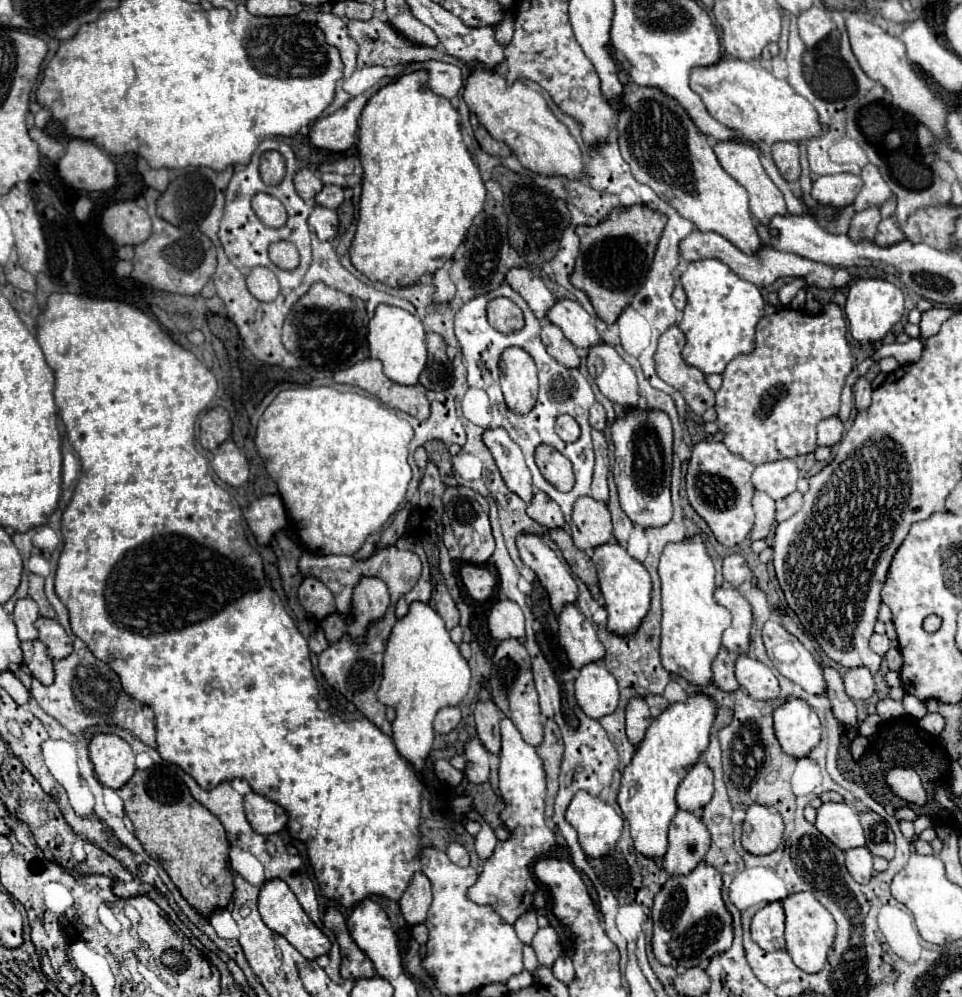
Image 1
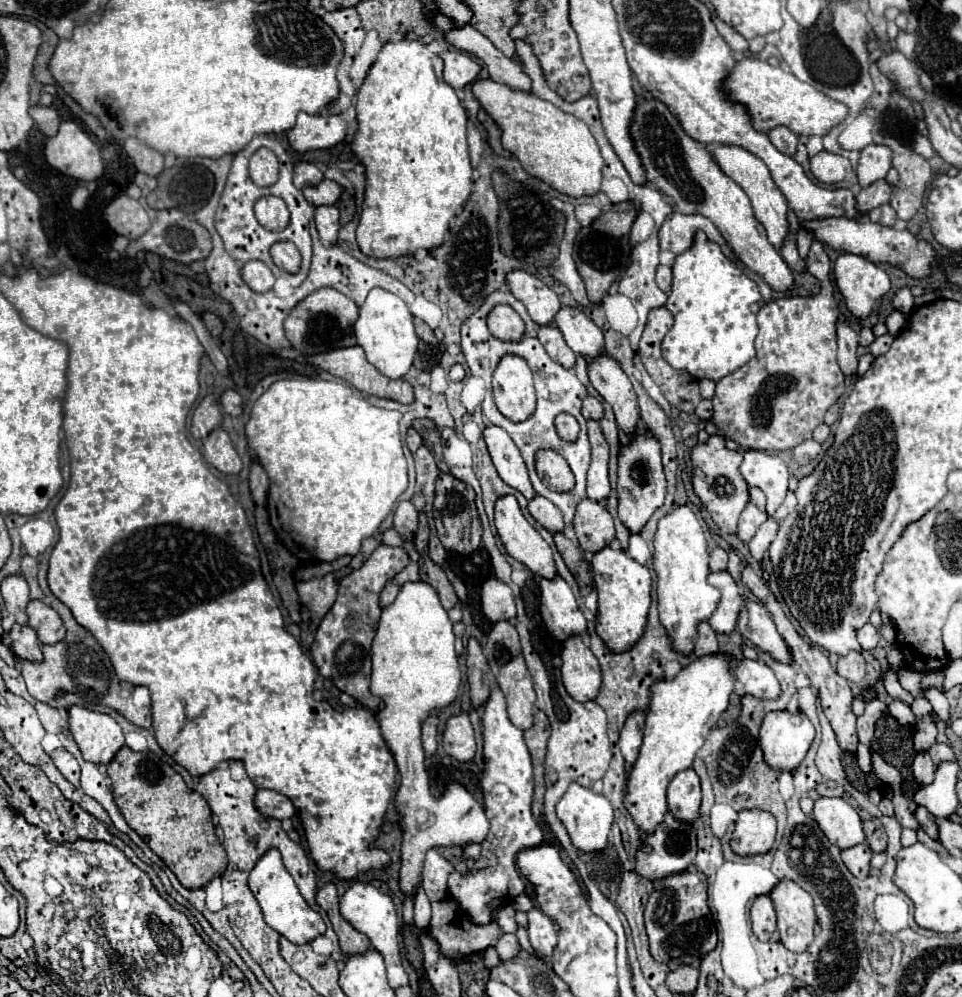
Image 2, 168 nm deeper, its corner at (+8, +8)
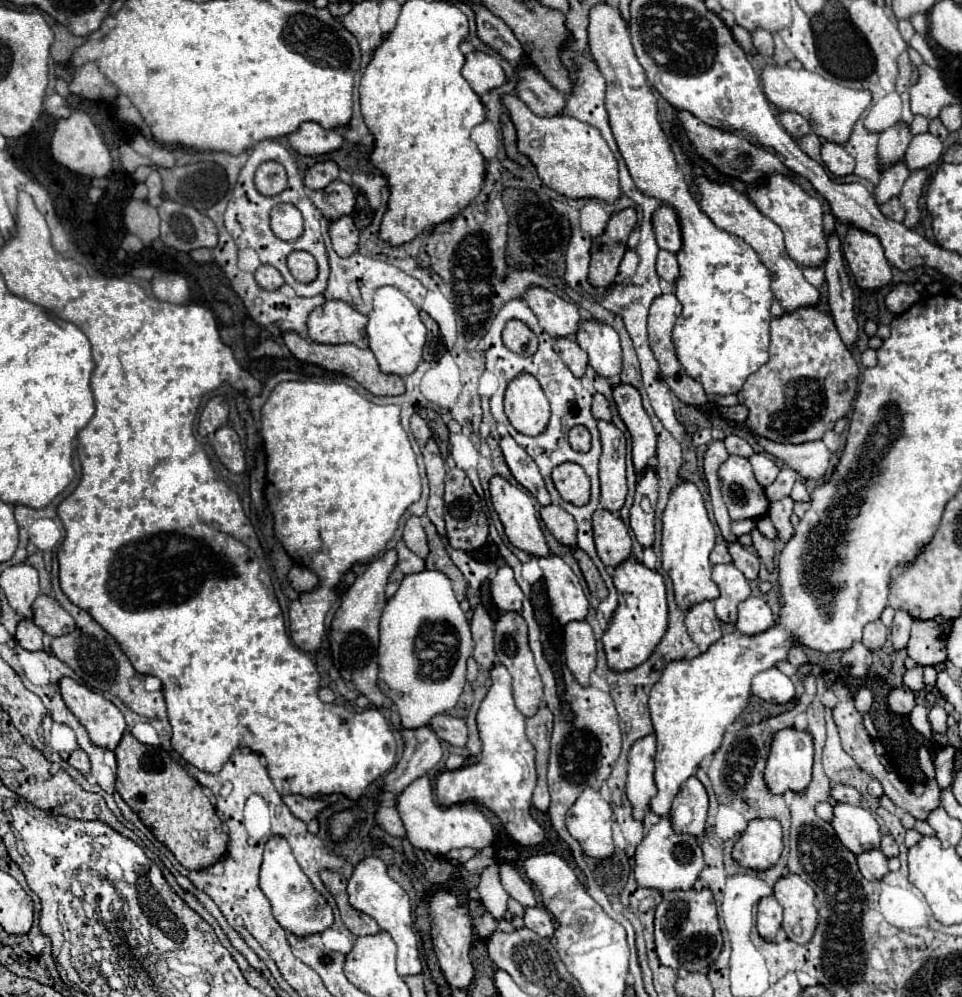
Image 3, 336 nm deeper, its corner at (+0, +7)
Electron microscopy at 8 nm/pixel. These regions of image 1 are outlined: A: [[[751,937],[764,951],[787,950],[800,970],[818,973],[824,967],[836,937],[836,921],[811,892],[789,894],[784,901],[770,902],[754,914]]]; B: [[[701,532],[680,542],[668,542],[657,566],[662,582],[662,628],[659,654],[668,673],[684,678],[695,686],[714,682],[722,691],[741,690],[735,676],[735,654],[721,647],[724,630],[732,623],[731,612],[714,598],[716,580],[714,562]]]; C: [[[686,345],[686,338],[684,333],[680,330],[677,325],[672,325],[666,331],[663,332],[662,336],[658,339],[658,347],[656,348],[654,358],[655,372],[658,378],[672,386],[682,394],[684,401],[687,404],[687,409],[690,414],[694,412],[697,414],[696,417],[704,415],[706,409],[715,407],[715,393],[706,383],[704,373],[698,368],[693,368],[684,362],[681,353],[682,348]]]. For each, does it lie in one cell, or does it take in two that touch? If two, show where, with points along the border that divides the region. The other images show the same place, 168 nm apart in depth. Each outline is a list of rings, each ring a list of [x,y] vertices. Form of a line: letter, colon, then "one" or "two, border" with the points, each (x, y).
A: two, border (782, 901), (781, 906), (785, 915), (783, 929), (785, 948)
B: two, border (721, 647), (711, 662), (713, 681)
C: one

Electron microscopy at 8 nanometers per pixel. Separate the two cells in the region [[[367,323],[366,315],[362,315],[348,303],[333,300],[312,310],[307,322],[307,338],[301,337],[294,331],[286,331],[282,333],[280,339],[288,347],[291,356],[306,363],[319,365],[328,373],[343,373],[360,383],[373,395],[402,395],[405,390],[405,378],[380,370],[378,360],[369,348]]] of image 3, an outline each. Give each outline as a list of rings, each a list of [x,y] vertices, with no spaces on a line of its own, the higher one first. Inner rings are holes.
[[[333,300],[312,310],[307,322],[307,336],[316,343],[352,343],[355,347],[367,349],[367,323],[366,315],[362,315],[348,303]]]
[[[294,331],[283,332],[280,339],[283,340],[283,343],[288,347],[291,356],[306,363],[319,365],[319,367],[326,369],[328,373],[343,373],[360,383],[364,389],[370,391],[373,395],[402,395],[405,390],[405,378],[398,375],[383,373],[380,370],[378,360],[376,360],[370,348],[362,349],[360,347],[355,347],[352,343],[316,343],[316,341],[311,341],[309,337],[301,337]]]

